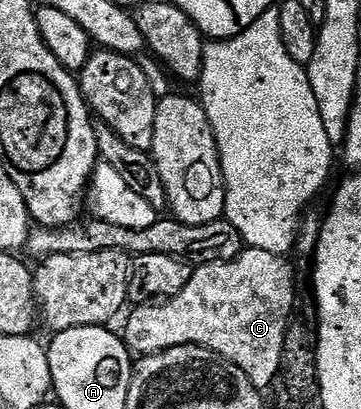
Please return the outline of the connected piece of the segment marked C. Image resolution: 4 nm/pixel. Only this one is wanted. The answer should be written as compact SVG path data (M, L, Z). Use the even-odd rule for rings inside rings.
M243 248L242 254L231 261L217 261L211 265L199 265L195 268L192 279L188 279L188 287L184 287L184 291L180 291L175 297L163 300L161 303L138 303L134 310L129 310L130 318L126 321L126 333L124 332L124 340L127 349L134 355L149 355L151 353L159 353L160 351L168 351L172 347L180 347L181 345L196 345L199 349L209 351L211 354L217 355L222 361L230 361L236 367L240 367L240 371L244 371L244 375L248 375L248 379L260 391L266 391L266 388L279 380L282 372L282 356L284 355L284 339L286 332L290 326L294 313L294 269L289 265L290 262L285 256L280 254L272 254L271 251L258 250L253 248Z

